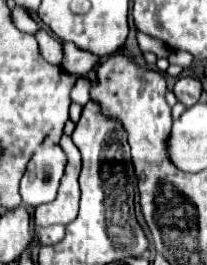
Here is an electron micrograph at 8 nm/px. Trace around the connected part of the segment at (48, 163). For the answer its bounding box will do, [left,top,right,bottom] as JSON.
[21,145,65,207]

